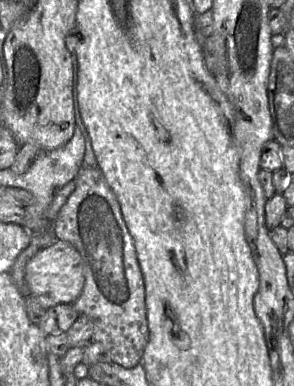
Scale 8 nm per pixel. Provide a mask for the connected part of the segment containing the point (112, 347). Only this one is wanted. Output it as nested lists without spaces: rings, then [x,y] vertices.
[[[81,167],[77,176],[75,177],[76,187],[72,194],[67,199],[66,203],[60,209],[58,216],[56,217],[55,221],[52,224],[52,231],[55,234],[56,238],[61,241],[68,242],[72,244],[80,253],[83,261],[84,266],[84,277],[85,282],[83,286],[83,290],[80,296],[74,301],[72,304],[76,311],[80,315],[86,315],[92,319],[94,323],[94,332],[91,338],[91,342],[99,342],[103,344],[103,346],[109,351],[111,358],[114,363],[117,363],[124,368],[133,368],[138,363],[141,362],[144,349],[147,345],[148,338],[149,338],[149,328],[148,328],[148,321],[147,321],[147,309],[145,304],[145,285],[144,285],[144,278],[139,266],[139,262],[137,259],[137,254],[135,250],[135,246],[133,243],[133,238],[129,233],[129,230],[126,226],[126,223],[123,219],[122,212],[120,209],[120,204],[117,200],[117,197],[113,190],[111,189],[110,185],[108,184],[103,172],[98,167]]]

